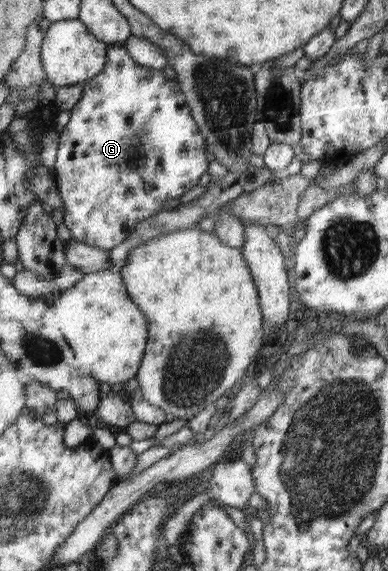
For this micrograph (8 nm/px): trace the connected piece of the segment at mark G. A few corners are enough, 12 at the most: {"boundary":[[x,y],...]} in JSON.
{"boundary":[[108,46],[51,169],[111,251],[208,171],[181,84]]}

